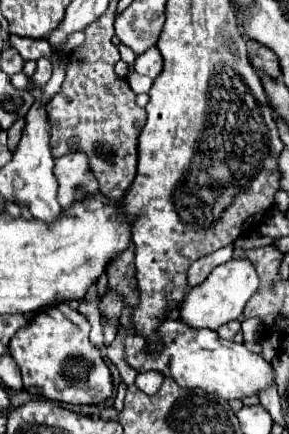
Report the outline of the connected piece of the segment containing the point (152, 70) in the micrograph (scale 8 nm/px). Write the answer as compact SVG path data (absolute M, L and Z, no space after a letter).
M152 47L150 51L142 53L136 57L134 61L134 71L138 71L140 75L148 75L150 79L156 79L162 71L162 55L156 47Z

